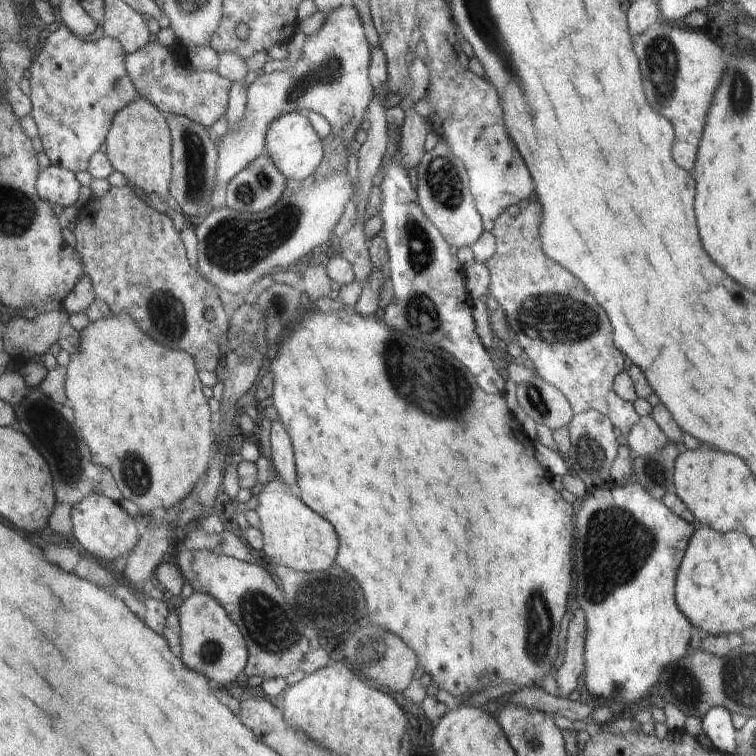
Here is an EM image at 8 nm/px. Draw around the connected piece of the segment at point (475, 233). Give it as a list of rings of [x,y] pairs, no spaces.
[[[441,140],[433,150],[425,151],[417,169],[419,204],[425,215],[440,229],[451,247],[456,250],[461,246],[471,247],[485,228],[474,204],[462,161],[451,151],[451,146]]]

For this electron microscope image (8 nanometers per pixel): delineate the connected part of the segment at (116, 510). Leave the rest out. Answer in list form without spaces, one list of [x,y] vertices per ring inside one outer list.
[[[103,494],[90,495],[74,505],[73,521],[74,534],[78,542],[98,561],[106,560],[111,563],[116,562],[116,558],[120,558],[120,556],[127,557],[141,538],[141,534],[134,525],[134,518],[128,515],[119,503],[110,500]]]

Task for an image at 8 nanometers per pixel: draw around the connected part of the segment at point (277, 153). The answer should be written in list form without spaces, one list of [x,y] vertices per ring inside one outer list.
[[[292,111],[279,116],[269,124],[268,134],[265,136],[265,153],[271,156],[274,164],[287,179],[292,178],[302,182],[322,167],[324,159],[322,141],[304,113]]]

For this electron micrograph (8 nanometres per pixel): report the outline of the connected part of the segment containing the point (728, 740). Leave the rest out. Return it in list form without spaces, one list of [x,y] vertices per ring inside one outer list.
[[[712,707],[701,719],[703,733],[709,738],[713,748],[721,753],[735,752],[736,730],[731,716],[731,712],[724,707]]]

